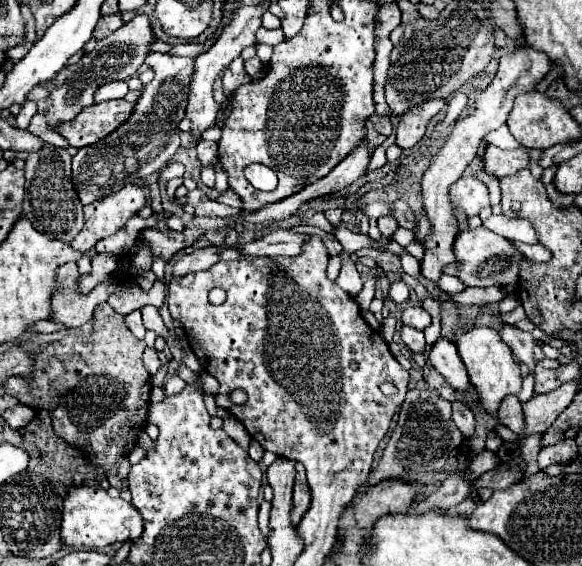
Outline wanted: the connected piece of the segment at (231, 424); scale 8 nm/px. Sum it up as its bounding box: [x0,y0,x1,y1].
[222,417,252,452]

